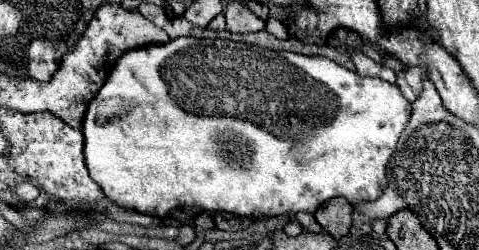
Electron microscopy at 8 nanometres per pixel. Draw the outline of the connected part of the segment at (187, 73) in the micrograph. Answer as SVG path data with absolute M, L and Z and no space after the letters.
M175 38L161 46L137 48L127 52L117 60L111 74L107 76L103 88L91 100L85 120L83 120L83 136L85 136L85 162L89 162L89 176L101 186L103 194L123 208L137 210L149 216L167 216L171 210L185 208L201 208L207 212L231 212L235 216L283 216L309 212L315 214L325 200L335 196L343 196L349 204L357 206L361 202L371 202L381 196L387 184L387 164L395 152L397 140L409 122L411 104L401 94L399 86L389 84L381 78L363 78L337 62L325 56L305 56L293 52L275 52L263 50L261 46L247 46L231 40L201 40L201 38Z

